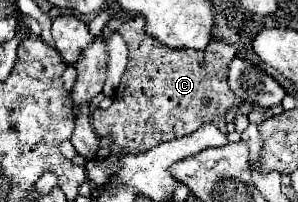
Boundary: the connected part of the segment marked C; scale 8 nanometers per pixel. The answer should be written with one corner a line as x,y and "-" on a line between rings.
144,18
134,20
118,28
120,36
128,44
128,68
114,94
114,102
108,110
94,110
92,124
98,136
110,136
110,156
102,162
88,160
88,180
102,186
106,176
118,172
118,156
122,150
146,152
166,140
174,140
196,132
202,124
212,122
220,130
226,130
226,112
238,104
238,98
228,88
228,64
236,56
236,50
226,42
210,40
206,50
168,48
144,32

